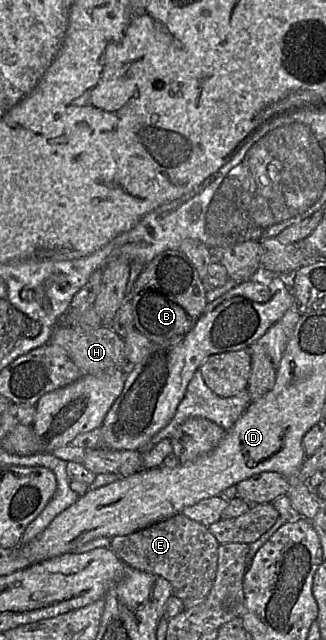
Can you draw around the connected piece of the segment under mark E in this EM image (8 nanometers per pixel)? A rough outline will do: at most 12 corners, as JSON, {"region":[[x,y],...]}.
{"region":[[176,514],[114,536],[110,549],[166,579],[185,608],[201,604],[219,543]]}

